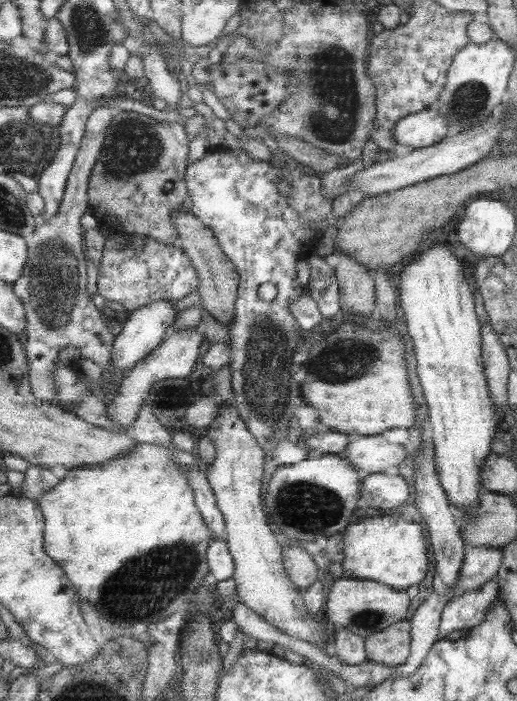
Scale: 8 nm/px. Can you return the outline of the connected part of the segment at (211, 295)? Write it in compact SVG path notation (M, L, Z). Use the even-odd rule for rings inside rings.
M183 209L176 214L176 225L179 245L186 250L194 262L194 267L201 277L201 305L221 324L228 326L234 323L237 293L240 286L241 275L237 272L234 262L225 254L217 233L205 222L202 222L193 212Z

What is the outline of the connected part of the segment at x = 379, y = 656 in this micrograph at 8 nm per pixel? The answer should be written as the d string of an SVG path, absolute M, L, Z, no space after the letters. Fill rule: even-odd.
M406 619L365 638L367 660L384 667L404 664L410 654L411 628Z

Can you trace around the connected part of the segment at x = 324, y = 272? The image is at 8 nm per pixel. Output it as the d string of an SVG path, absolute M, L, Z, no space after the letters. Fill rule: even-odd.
M316 254L308 257L305 261L308 263L311 271L310 280L307 284L308 295L316 302L321 316L332 319L332 317L342 312L340 288L335 271Z

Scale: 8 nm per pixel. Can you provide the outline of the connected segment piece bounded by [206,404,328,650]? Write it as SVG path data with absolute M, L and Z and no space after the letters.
M231 404L220 405L218 418L209 427L208 436L217 444L217 459L208 465L206 473L217 494L220 510L227 520L226 538L234 555L233 579L239 602L264 617L279 631L298 637L319 649L328 650L326 624L319 622L316 615L306 610L297 585L284 572L280 544L266 524L262 508L265 460L260 442Z

